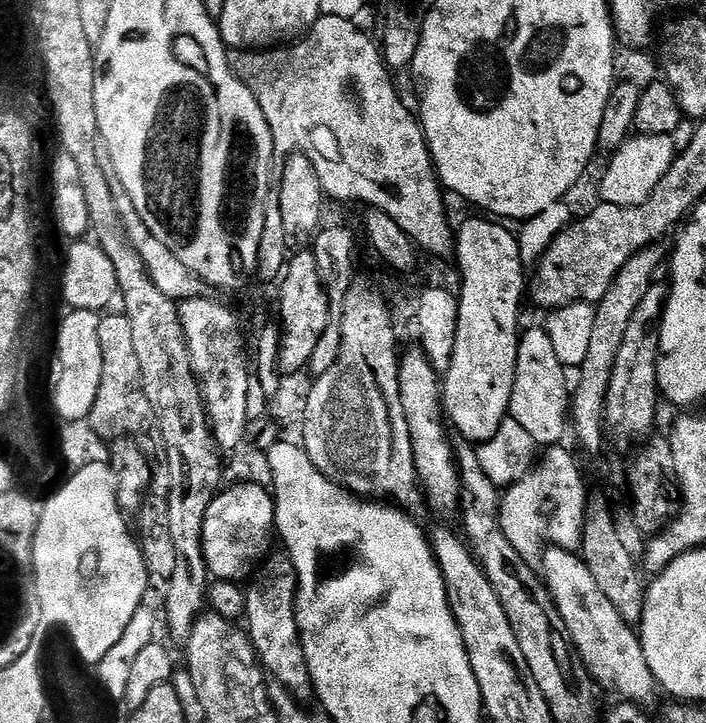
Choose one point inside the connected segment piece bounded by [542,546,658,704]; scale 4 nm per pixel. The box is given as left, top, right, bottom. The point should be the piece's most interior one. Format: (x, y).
(610, 649)

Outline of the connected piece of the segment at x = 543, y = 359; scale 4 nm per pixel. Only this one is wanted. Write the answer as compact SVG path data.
M545 327L527 328L521 333L518 362L515 363L514 388L511 390L509 417L529 431L539 447L558 443L568 432L567 371L554 351L554 344Z

